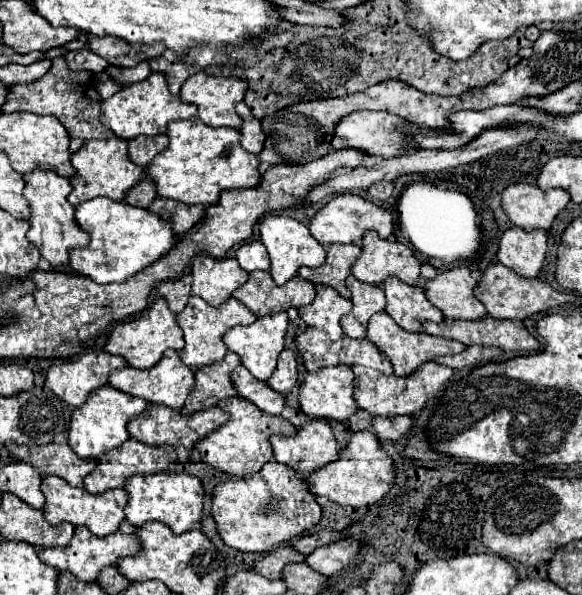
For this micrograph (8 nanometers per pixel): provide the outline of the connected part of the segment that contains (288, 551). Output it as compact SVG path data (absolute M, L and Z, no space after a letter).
M283 545L279 549L271 551L269 555L265 555L263 559L259 559L255 563L253 571L257 571L259 575L263 575L267 579L281 579L285 565L289 565L289 563L301 563L301 561L305 561L305 557L307 555L299 553L291 545Z

